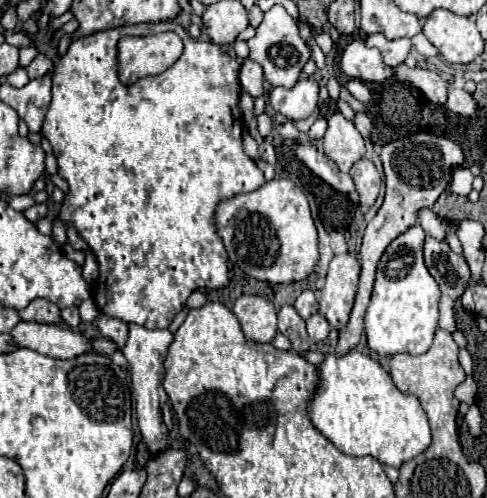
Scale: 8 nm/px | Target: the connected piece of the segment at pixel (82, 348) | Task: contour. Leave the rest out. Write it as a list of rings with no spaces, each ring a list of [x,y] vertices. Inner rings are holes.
[[[19,321],[9,335],[13,337],[13,343],[17,347],[29,347],[41,355],[49,355],[57,359],[71,359],[75,355],[91,351],[87,337],[67,327],[61,329],[59,325]]]

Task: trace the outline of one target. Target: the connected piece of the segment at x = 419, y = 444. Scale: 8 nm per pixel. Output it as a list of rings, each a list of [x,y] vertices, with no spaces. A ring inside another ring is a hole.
[[[349,351],[343,357],[329,353],[319,365],[319,377],[321,383],[311,399],[309,415],[339,451],[357,457],[371,455],[381,465],[399,469],[431,445],[431,429],[419,399],[399,391],[379,361],[359,351]]]

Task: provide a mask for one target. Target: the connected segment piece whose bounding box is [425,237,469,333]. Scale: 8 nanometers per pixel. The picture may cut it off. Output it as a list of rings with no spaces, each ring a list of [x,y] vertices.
[[[433,237],[425,239],[425,263],[429,273],[441,287],[439,327],[449,333],[455,333],[457,323],[453,315],[453,303],[463,295],[469,285],[469,267],[461,255],[455,255],[447,247],[447,243],[439,243]]]

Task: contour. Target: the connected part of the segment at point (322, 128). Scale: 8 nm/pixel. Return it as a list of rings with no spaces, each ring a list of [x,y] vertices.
[[[319,117],[313,125],[311,125],[311,129],[309,129],[309,139],[311,141],[315,141],[315,139],[321,139],[323,135],[325,135],[325,131],[327,131],[327,119],[325,117]]]

